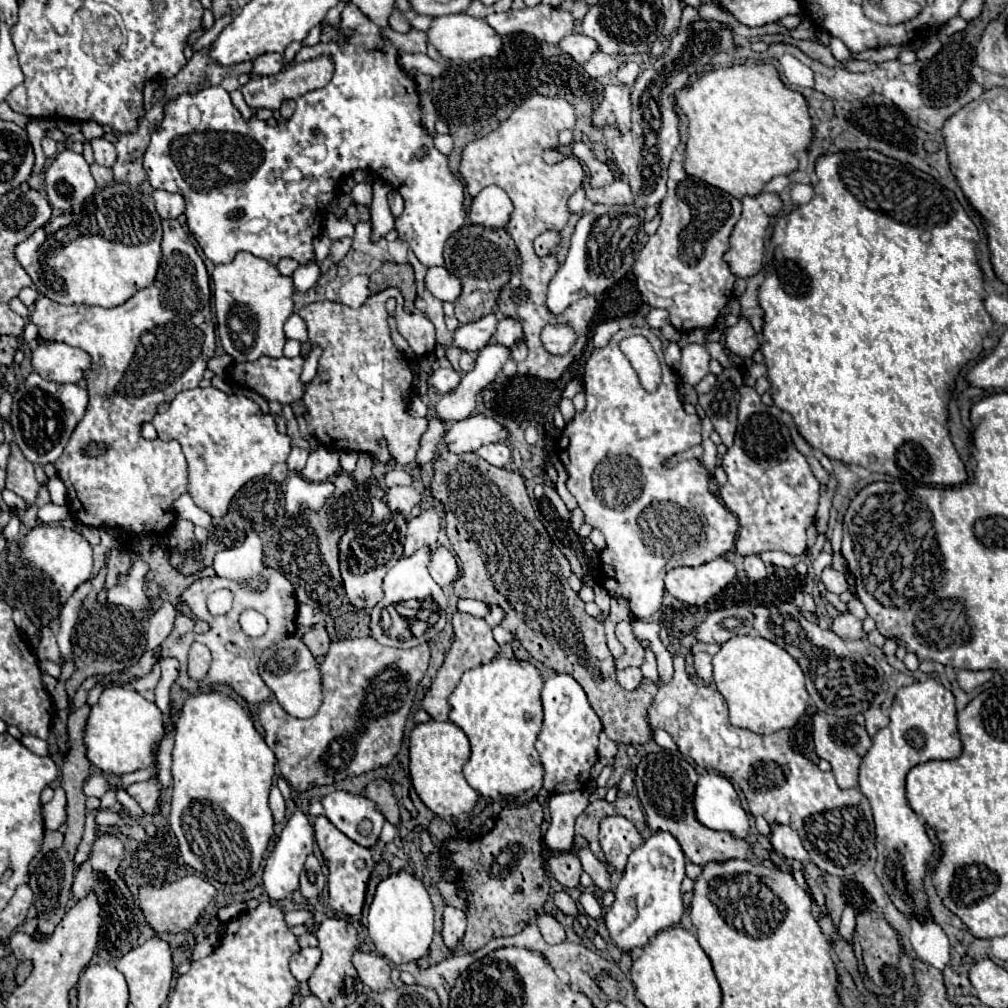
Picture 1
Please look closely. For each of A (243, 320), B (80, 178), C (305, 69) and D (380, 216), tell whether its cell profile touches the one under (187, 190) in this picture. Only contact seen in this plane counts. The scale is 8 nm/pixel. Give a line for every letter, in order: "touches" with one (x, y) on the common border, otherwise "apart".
A: touches (250, 254)
B: apart
C: touches (328, 81)
D: touches (384, 180)

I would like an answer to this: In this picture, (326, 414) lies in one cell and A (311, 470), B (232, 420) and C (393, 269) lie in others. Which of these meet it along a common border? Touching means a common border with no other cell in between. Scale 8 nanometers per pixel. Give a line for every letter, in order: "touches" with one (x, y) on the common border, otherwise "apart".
A: touches (330, 448)
B: apart
C: touches (400, 294)

